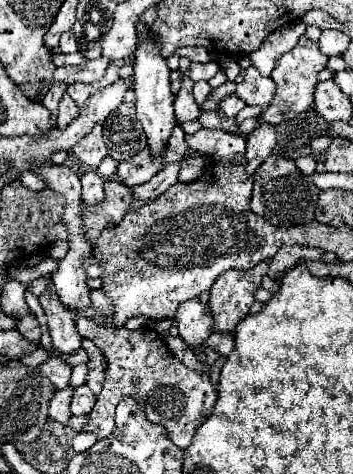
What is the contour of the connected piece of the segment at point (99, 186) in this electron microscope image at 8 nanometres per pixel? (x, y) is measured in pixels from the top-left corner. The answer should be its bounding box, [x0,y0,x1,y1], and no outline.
[81,170,105,204]

